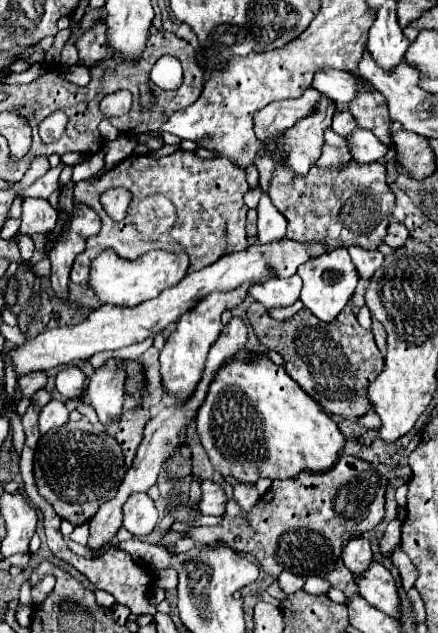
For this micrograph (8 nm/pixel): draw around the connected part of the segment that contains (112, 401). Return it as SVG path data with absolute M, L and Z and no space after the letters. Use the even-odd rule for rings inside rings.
M110 359L100 369L96 369L94 377L88 383L86 397L94 407L102 425L114 423L122 417L122 401L124 401L122 359Z

